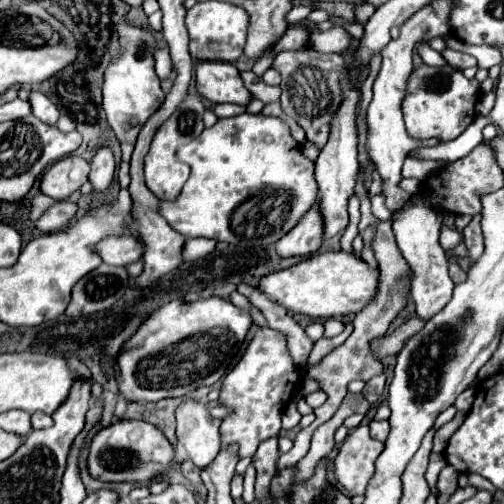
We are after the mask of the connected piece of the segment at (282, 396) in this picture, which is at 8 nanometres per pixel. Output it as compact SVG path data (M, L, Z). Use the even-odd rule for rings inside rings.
M262 327L256 331L252 341L246 347L242 359L234 365L234 369L222 379L218 405L230 409L230 413L222 419L220 425L220 441L222 449L228 445L238 445L238 457L252 457L256 447L280 433L280 417L284 405L294 397L294 393L302 385L302 371L294 365L286 339L282 333Z

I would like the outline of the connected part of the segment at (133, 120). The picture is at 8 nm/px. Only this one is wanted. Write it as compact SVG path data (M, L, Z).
M120 21L116 25L116 33L118 33L118 55L112 57L112 61L104 69L102 109L122 145L122 161L130 163L138 131L144 125L144 121L156 111L156 107L162 105L164 93L160 89L160 79L154 73L154 53L158 51L154 31L148 31L136 23Z

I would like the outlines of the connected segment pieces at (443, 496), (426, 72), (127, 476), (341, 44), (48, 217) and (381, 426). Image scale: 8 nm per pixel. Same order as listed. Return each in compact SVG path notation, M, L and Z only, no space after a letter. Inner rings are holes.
M446 465L442 471L440 471L440 477L438 477L438 501L444 503L448 499L448 495L454 493L454 489L458 487L458 473L454 471L452 465Z
M420 65L408 79L408 91L402 101L404 123L408 135L414 139L436 137L440 141L452 141L464 133L464 129L476 119L476 101L480 97L480 81L466 79L462 71L446 67Z
M120 419L102 427L90 441L88 449L88 473L100 481L150 481L166 473L174 459L174 451L168 439L150 423Z
M332 27L328 31L310 35L310 47L320 53L346 53L350 43L352 43L352 37L342 27Z
M56 201L52 207L48 207L42 213L42 217L34 225L42 233L52 233L52 231L64 229L72 221L74 213L76 213L76 203L72 203L72 201Z
M372 421L370 423L370 433L372 433L374 439L386 441L386 437L390 433L390 423L388 421Z

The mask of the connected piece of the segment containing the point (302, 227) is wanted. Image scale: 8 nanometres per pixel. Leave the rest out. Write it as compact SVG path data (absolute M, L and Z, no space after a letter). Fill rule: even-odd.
M316 199L310 211L304 213L304 219L300 219L300 223L276 243L276 251L282 257L312 255L320 249L324 239L324 223L318 207L320 207L320 201Z

